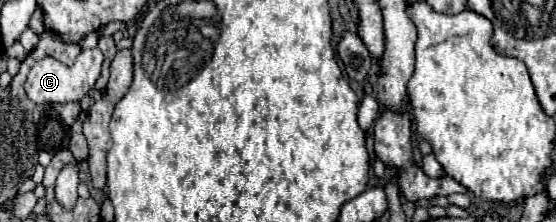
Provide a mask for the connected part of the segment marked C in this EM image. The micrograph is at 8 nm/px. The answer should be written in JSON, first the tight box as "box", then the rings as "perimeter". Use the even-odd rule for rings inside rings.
{"box":[24,48,104,104],"perimeter":[[[98,48],[82,50],[82,54],[76,58],[76,62],[72,66],[64,66],[62,62],[58,62],[54,58],[42,58],[40,62],[36,62],[32,66],[32,70],[28,74],[24,86],[26,94],[37,104],[80,102],[86,96],[86,92],[90,92],[94,88],[94,82],[100,76],[102,60],[104,60],[104,56]]]}

